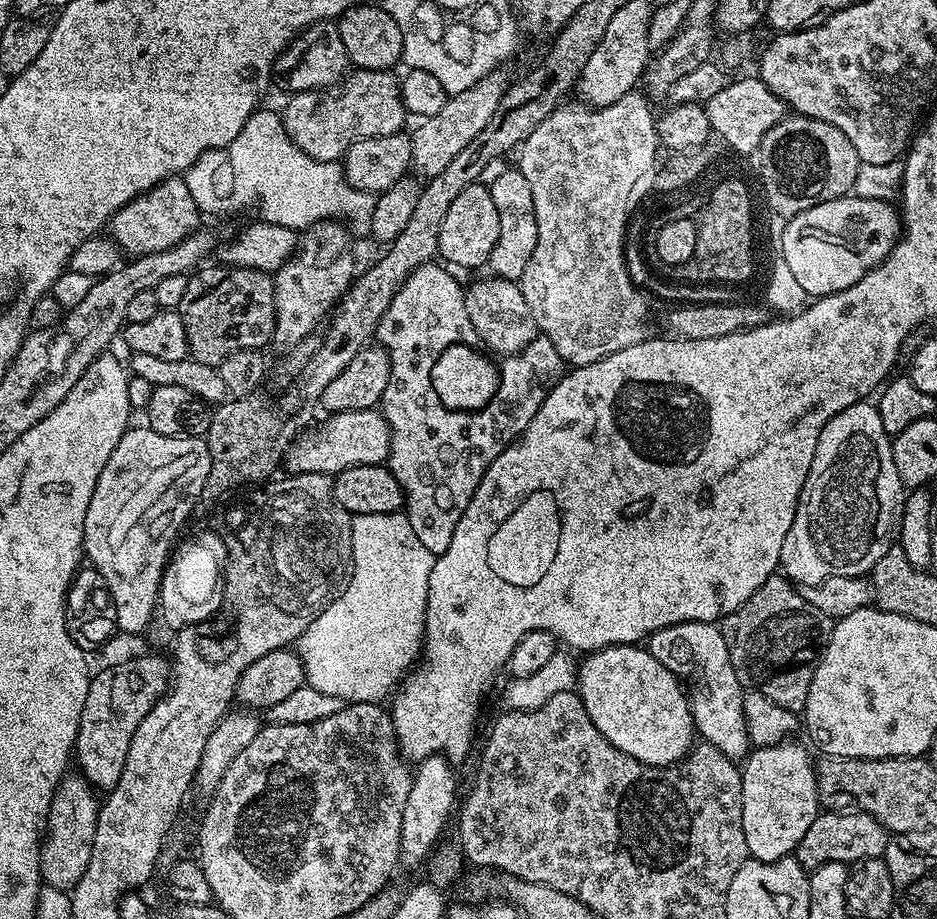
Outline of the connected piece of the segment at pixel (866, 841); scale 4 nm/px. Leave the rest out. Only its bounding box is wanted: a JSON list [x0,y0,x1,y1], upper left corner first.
[794,810,889,870]

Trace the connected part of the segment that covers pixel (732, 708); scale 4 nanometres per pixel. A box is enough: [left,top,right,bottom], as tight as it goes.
[646,622,750,762]

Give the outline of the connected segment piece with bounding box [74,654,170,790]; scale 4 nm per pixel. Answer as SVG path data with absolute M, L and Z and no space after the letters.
M163 655L140 656L137 660L120 660L88 682L86 706L82 706L80 732L76 735L75 763L80 763L79 775L93 789L111 790L122 778L122 766L126 766L126 754L130 750L130 738L134 730L146 718L146 714L164 696L170 687L170 664Z

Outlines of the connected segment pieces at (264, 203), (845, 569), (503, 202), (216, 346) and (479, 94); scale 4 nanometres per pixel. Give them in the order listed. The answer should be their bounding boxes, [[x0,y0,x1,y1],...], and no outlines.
[[183,111,377,230],[780,402,905,586],[487,166,538,281],[178,267,276,368],[411,71,506,178]]

